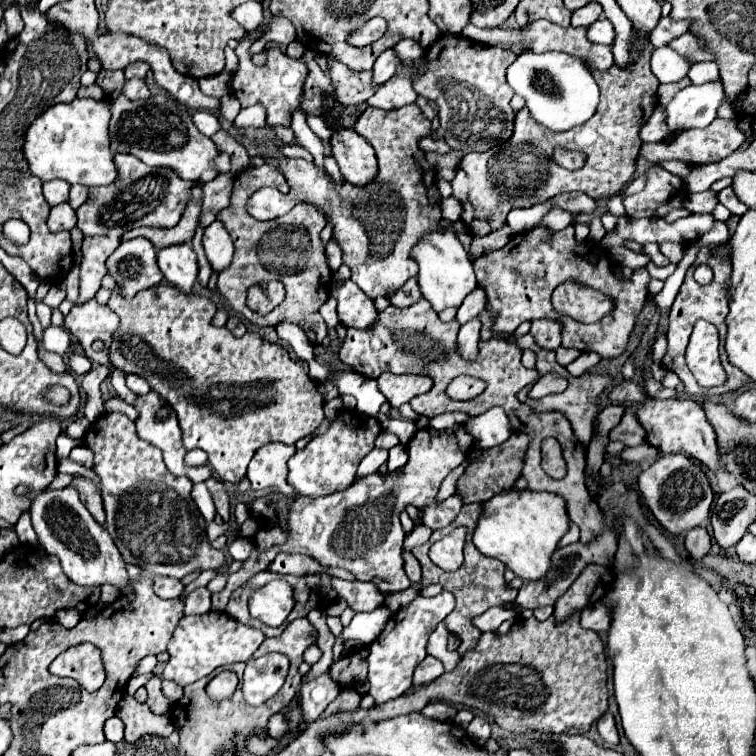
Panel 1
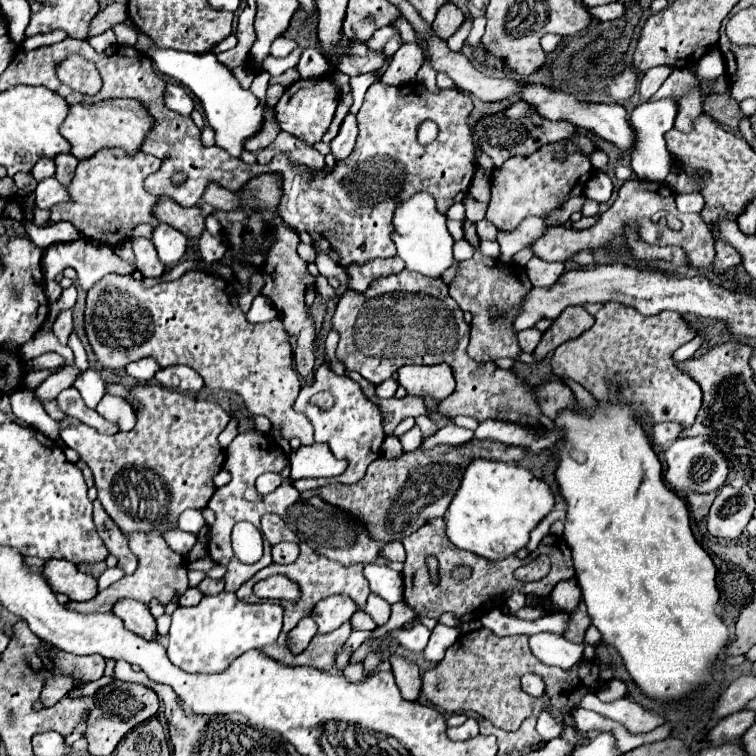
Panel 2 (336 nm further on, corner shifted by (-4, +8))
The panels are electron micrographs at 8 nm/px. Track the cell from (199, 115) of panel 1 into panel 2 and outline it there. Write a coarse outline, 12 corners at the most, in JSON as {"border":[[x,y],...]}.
{"border":[[166,84],[164,104],[190,116],[194,100],[180,84]]}

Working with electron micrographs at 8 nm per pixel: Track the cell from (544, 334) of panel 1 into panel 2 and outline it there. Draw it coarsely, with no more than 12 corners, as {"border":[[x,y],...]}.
{"border":[[536,328],[518,332],[522,352],[534,352],[542,338]]}

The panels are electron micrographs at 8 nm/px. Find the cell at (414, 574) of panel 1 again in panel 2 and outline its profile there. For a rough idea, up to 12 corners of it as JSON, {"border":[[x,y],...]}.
{"border":[[400,542],[382,546],[380,556],[388,562],[404,562],[406,552]]}

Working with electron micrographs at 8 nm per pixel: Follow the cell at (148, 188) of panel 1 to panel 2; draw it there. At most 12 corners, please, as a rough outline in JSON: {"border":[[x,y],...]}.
{"border":[[102,148],[82,160],[70,200],[50,210],[82,238],[116,246],[152,226],[152,154]]}

